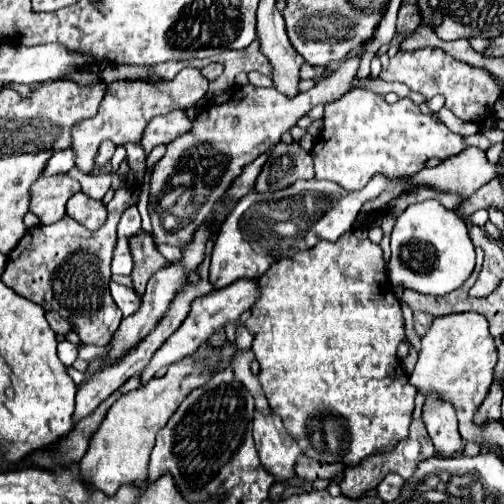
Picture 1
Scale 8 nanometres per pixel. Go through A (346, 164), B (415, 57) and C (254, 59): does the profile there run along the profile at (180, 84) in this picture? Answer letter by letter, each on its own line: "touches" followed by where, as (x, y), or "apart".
A: apart
B: apart
C: touches (207, 89)

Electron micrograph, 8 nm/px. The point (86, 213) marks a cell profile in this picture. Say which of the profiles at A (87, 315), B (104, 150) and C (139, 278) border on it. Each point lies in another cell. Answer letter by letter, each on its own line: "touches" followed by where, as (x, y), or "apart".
A: touches (87, 227)
B: apart
C: apart

